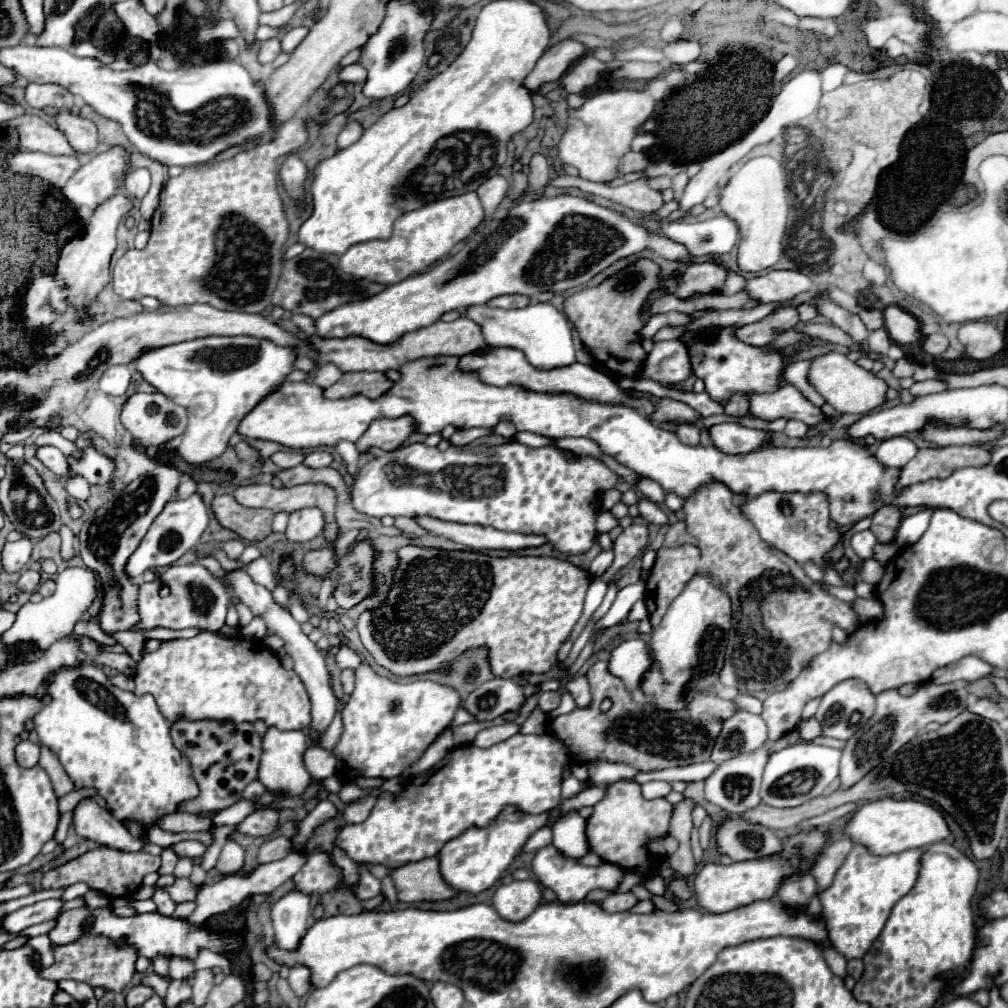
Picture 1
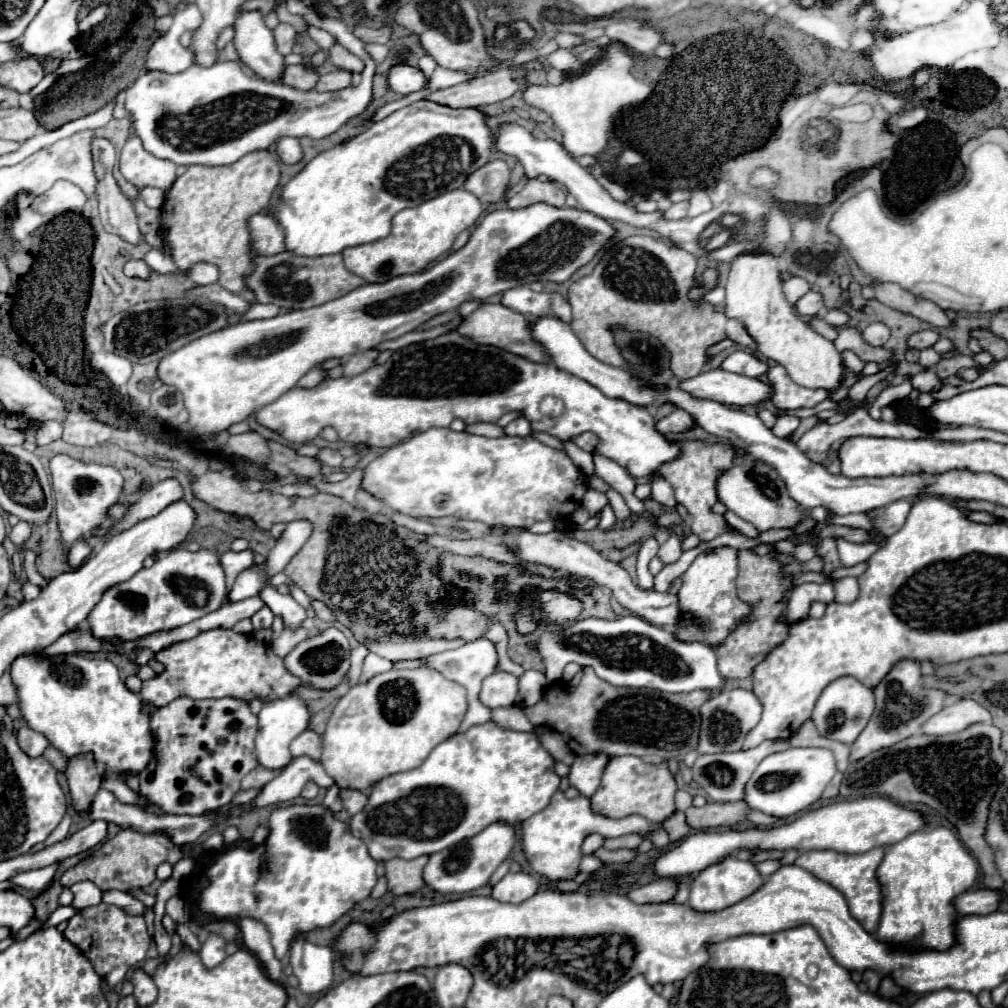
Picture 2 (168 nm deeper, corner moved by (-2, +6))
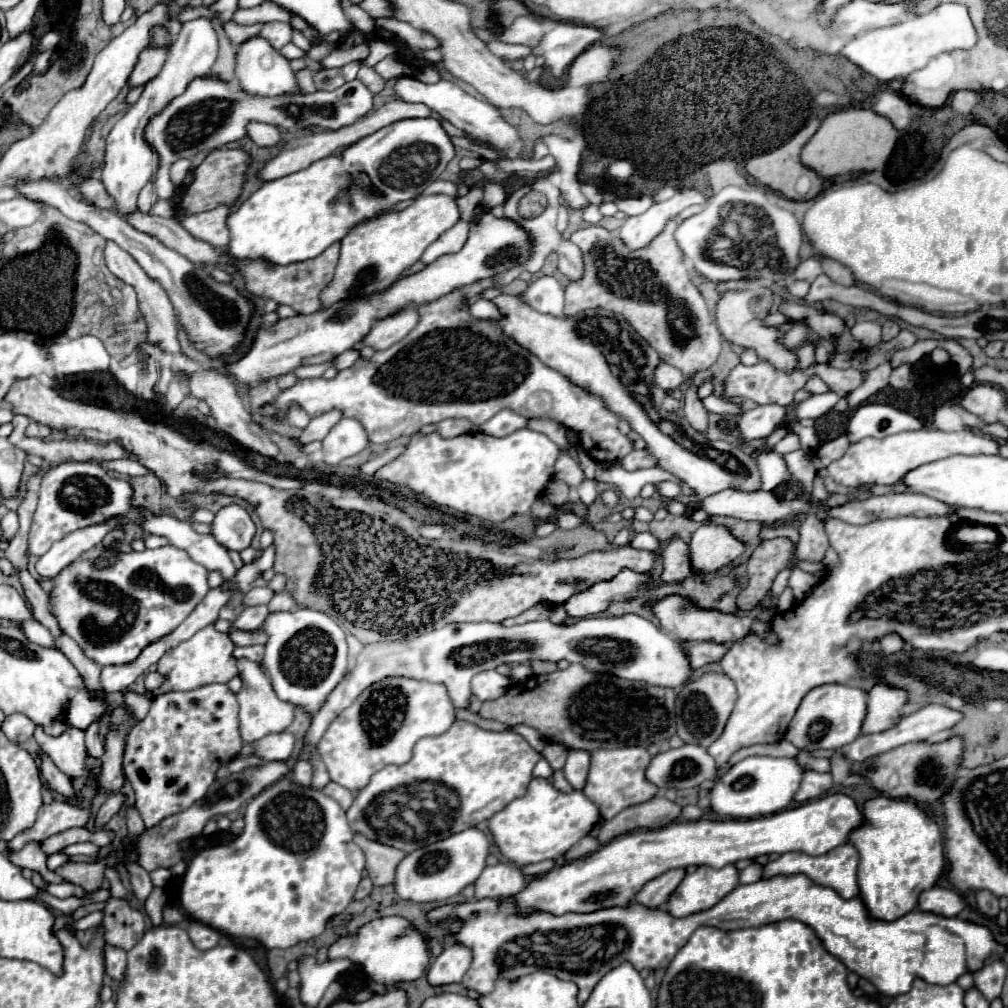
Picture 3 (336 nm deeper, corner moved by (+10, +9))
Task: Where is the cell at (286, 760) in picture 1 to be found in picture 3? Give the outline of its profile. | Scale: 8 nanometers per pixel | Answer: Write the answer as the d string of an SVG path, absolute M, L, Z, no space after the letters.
M240 659L238 669L240 669L240 679L242 679L242 691L236 697L240 703L240 733L242 733L244 743L256 743L274 731L288 729L288 725L294 719L296 705L292 705L288 701L280 701L280 697L276 697L276 691L272 689L268 675L264 673L264 669L258 663Z

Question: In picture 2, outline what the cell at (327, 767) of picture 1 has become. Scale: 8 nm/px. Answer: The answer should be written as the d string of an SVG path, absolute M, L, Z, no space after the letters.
M304 730L300 736L296 736L290 744L290 754L294 758L298 756L312 756L314 760L320 760L320 736L312 730Z

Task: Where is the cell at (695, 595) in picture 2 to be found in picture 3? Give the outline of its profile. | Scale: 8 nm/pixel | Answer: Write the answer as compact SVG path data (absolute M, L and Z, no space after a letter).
M702 525L692 535L690 543L692 565L700 569L696 577L706 579L706 575L714 575L716 569L730 565L740 555L740 551L744 551L744 545L738 539L734 539L722 525Z

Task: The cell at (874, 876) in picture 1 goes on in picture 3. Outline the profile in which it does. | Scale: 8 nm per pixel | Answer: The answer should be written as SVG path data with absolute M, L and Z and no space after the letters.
M846 843L846 845L836 847L830 853L820 855L820 857L812 857L806 853L784 853L776 861L770 861L764 865L764 877L774 877L778 873L790 875L790 873L802 873L804 871L804 875L808 875L814 883L836 889L836 893L840 893L840 897L858 897L856 869L858 869L858 851L852 843Z

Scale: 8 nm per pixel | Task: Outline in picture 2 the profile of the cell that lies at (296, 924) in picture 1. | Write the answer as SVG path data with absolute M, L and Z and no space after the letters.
M302 936L292 942L290 966L304 994L322 994L334 982L334 956L330 948L320 948Z

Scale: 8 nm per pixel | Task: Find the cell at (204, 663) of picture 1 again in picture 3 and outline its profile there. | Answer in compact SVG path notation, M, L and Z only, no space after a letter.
M214 625L200 629L188 641L182 641L178 647L164 653L164 657L160 659L160 675L164 677L164 683L154 689L152 695L162 695L168 691L192 691L210 683L228 683L238 675L238 659L234 657L234 649L236 645L228 633L216 631Z

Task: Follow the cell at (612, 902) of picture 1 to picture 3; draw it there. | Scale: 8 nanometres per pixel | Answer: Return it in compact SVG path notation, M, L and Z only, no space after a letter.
M684 869L666 871L664 875L648 881L644 889L640 889L640 893L636 895L636 901L646 907L662 907L668 901L668 897L674 893L682 877L684 877Z

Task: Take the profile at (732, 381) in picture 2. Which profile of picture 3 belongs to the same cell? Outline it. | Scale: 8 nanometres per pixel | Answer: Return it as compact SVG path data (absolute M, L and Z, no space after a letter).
M662 363L658 369L656 369L656 385L660 385L664 391L674 391L682 385L684 381L684 375L680 373L680 369L668 365L668 363Z

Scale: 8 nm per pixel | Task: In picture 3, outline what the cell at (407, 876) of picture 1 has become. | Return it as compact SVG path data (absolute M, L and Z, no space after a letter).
M356 835L354 841L360 845L360 849L366 855L366 871L374 887L384 887L394 883L396 867L406 857L406 853L376 841L368 841L364 835Z

